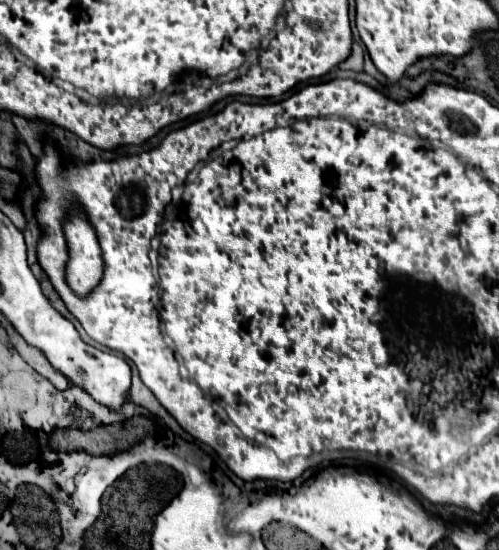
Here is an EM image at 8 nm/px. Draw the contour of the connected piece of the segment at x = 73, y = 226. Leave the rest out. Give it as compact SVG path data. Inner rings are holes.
M75 210L73 218L65 224L65 236L71 252L67 264L67 282L79 296L87 296L101 280L103 260L95 230L85 220L81 210Z

